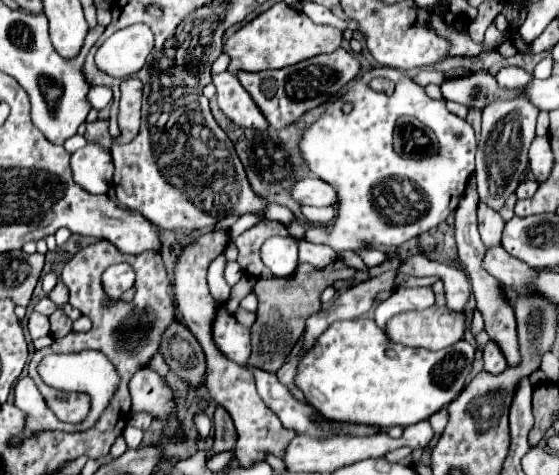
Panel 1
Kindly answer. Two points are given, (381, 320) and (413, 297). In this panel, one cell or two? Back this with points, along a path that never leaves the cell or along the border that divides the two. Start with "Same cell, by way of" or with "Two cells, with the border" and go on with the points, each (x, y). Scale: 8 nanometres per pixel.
Same cell, by way of (410, 294)

